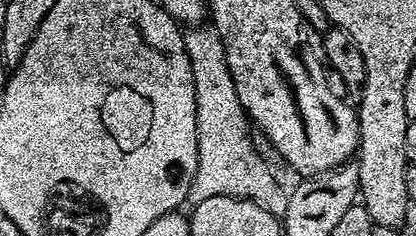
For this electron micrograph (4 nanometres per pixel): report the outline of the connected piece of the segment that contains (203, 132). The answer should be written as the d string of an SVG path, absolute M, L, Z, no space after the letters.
M197 24L184 31L185 51L191 60L191 76L195 80L195 112L197 113L197 171L191 180L188 201L196 204L203 200L211 200L211 196L231 196L251 200L259 204L259 208L267 208L271 216L284 219L287 212L289 190L281 187L281 182L269 171L267 163L261 159L253 138L249 135L251 123L245 109L239 104L239 96L235 92L235 80L231 76L231 68L227 68L227 52L223 48L223 40L209 24Z

